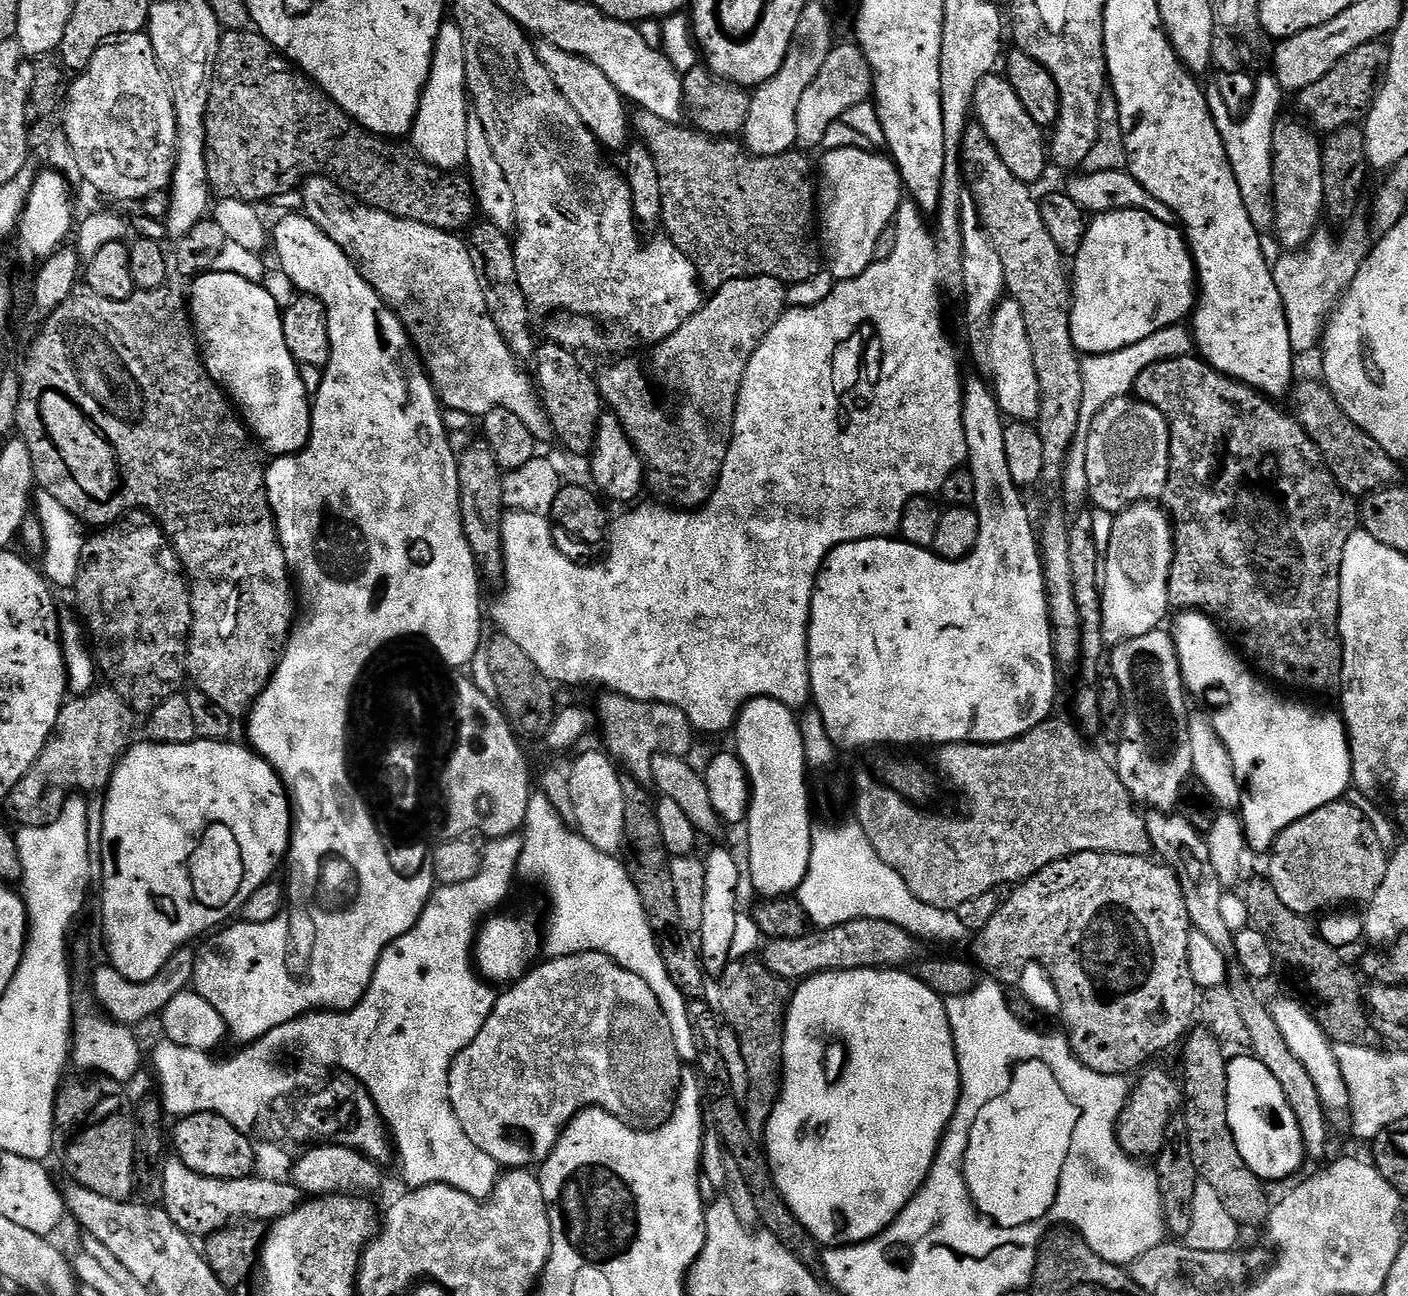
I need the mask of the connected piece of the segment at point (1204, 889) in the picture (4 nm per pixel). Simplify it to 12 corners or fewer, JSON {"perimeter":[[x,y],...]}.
{"perimeter":[[1153,811],[1155,855],[1176,873],[1193,929],[1225,950],[1226,889],[1207,839],[1187,818]]}

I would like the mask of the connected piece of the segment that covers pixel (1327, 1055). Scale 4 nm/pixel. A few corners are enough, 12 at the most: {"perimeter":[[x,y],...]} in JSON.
{"perimeter":[[1299,999],[1270,1011],[1314,1078],[1325,1109],[1343,1113],[1348,1087],[1333,1041]]}

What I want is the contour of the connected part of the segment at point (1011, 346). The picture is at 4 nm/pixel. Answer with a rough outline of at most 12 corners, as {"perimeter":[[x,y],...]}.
{"perimeter":[[1016,300],[997,304],[990,382],[1012,422],[1040,414],[1038,370]]}

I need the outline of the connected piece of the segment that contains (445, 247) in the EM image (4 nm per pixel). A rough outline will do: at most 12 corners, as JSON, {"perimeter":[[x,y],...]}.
{"perimeter":[[325,176],[313,220],[388,302],[444,408],[552,419],[457,233]]}

